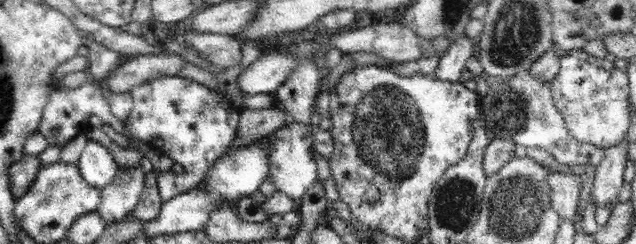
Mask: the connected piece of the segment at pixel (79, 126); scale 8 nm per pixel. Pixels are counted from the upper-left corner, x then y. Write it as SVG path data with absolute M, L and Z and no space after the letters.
M85 83L79 88L71 88L71 90L61 90L56 88L49 95L47 104L45 105L40 125L38 126L39 134L47 139L47 144L54 147L59 152L70 141L86 132L91 127L90 118L101 118L111 128L114 128L119 134L125 132L127 123L117 119L111 111L108 100L103 97L99 83Z

